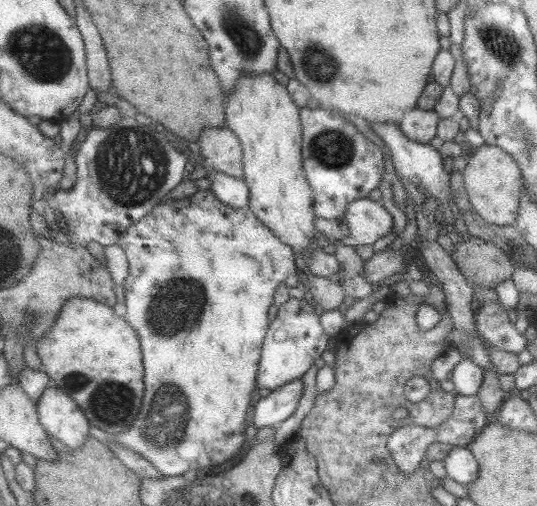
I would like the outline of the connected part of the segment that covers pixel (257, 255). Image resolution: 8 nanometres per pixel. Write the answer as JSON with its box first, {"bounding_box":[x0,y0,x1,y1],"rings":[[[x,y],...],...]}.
{"bounding_box":[88,189,296,477],"rings":[[[208,189],[197,190],[194,194],[182,199],[165,200],[152,207],[152,210],[131,224],[124,235],[116,242],[122,248],[128,262],[128,274],[124,280],[125,314],[123,319],[136,331],[142,354],[144,400],[141,402],[140,412],[136,420],[124,432],[108,434],[90,424],[88,435],[106,446],[108,443],[118,443],[145,458],[164,477],[181,475],[187,470],[204,468],[206,473],[214,471],[214,464],[230,462],[232,456],[240,455],[240,447],[244,438],[244,414],[250,409],[250,392],[255,388],[255,378],[260,359],[261,344],[266,329],[269,327],[268,308],[273,303],[276,288],[284,283],[290,274],[296,274],[295,254],[284,242],[280,242],[272,231],[256,219],[248,206],[235,209],[220,202]]]}

